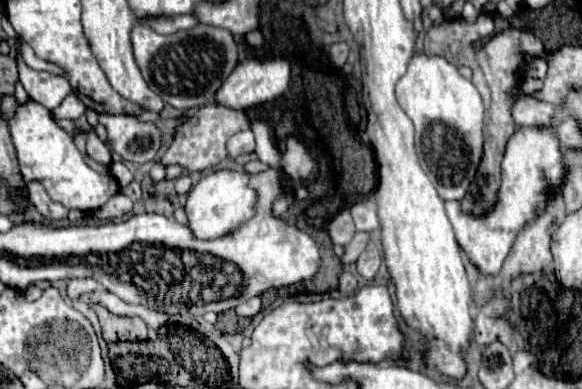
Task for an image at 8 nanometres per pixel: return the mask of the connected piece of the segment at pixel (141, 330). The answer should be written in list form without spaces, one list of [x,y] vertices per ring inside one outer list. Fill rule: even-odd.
[[[92,304],[92,308],[100,318],[102,336],[106,342],[112,342],[112,340],[146,340],[148,338],[146,324],[142,318],[112,314],[102,304]]]

